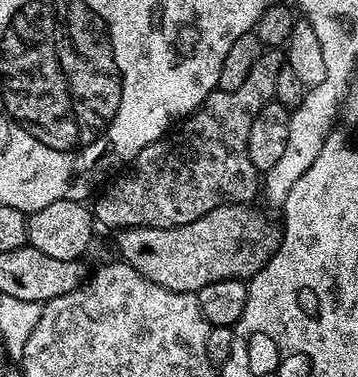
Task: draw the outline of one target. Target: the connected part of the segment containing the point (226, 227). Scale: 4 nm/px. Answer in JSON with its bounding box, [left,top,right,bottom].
[118,203,282,293]

